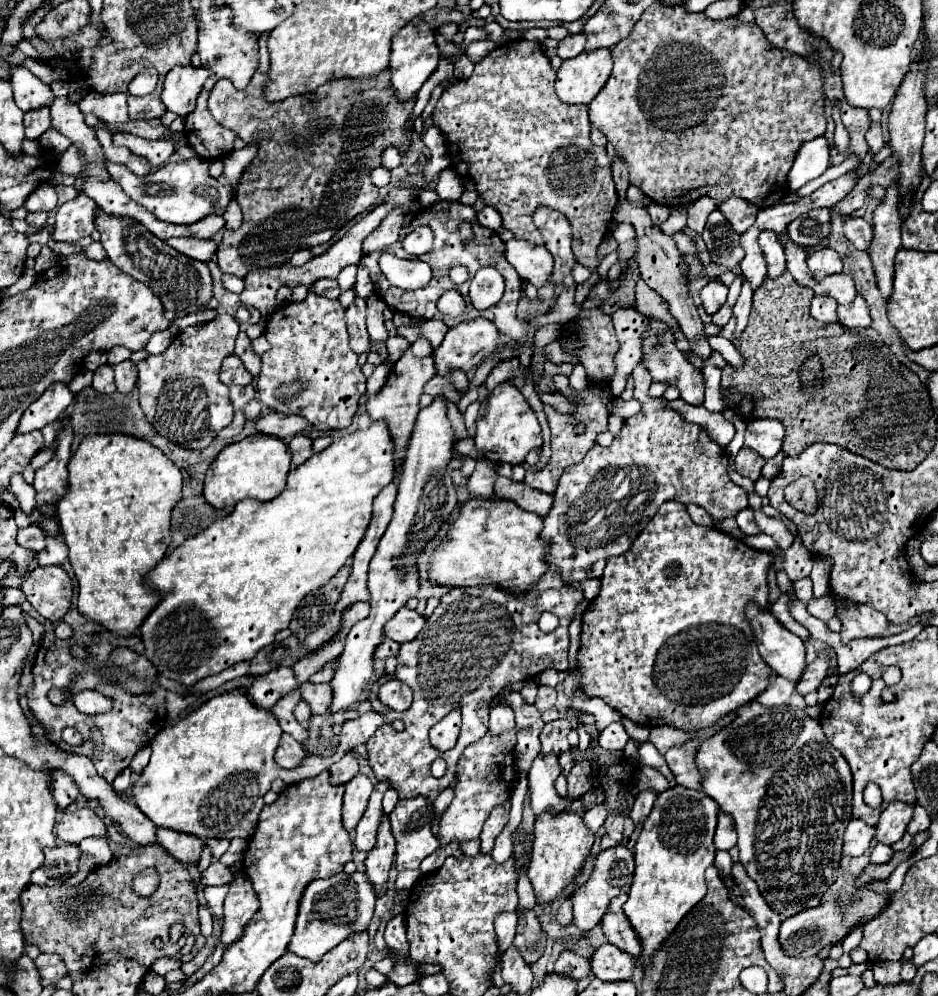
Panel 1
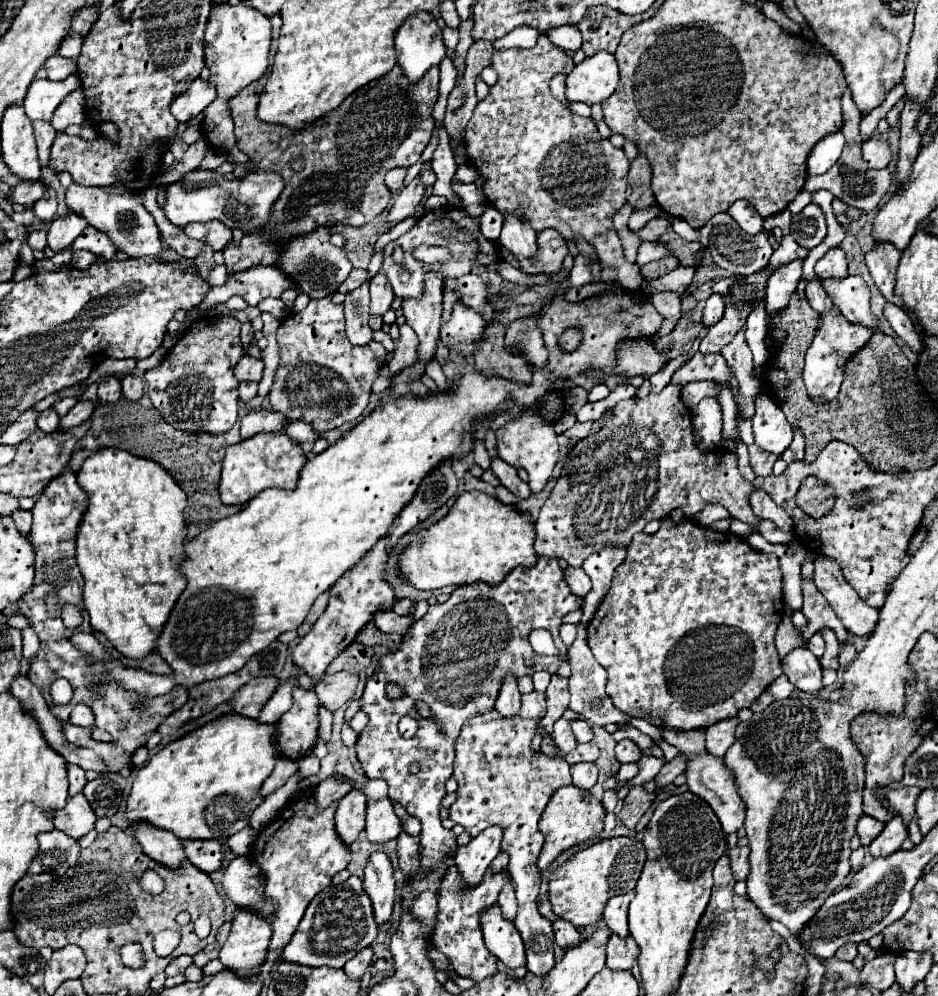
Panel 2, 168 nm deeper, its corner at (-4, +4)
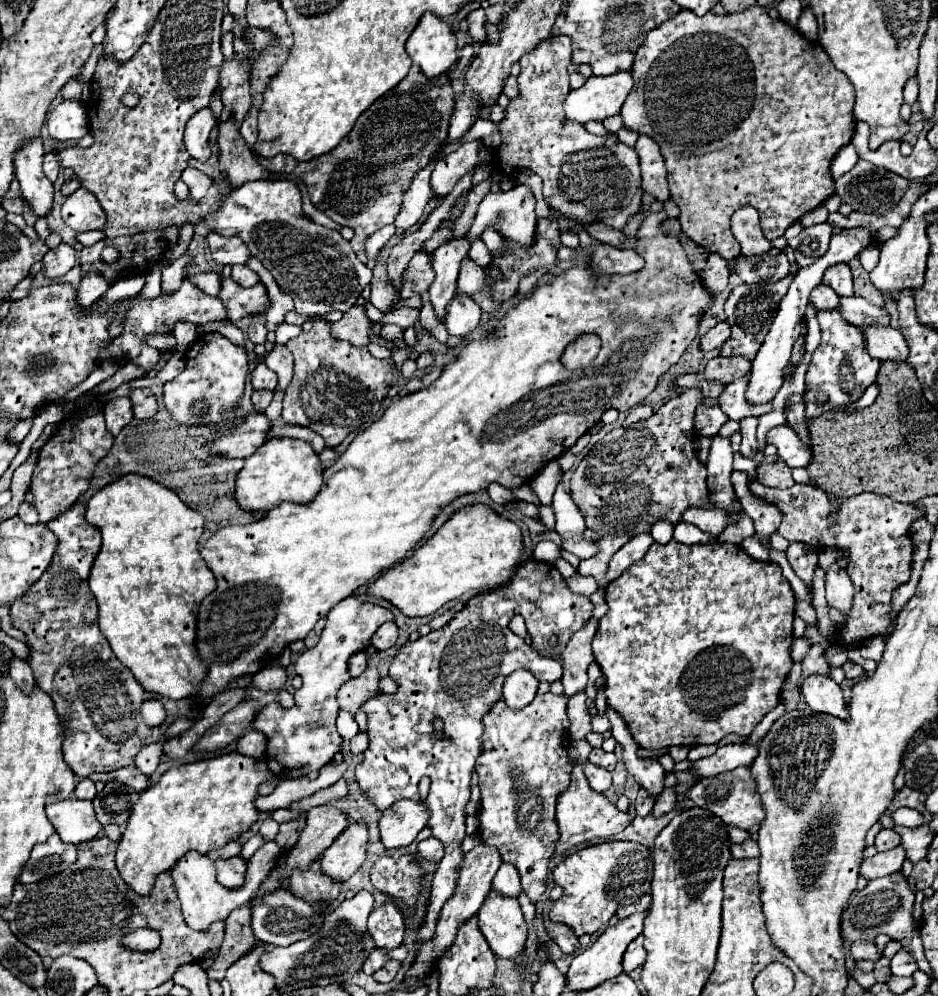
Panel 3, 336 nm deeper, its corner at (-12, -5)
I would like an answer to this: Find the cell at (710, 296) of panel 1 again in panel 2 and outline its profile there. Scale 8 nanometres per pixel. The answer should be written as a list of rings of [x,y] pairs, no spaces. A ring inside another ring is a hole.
[[[712,294],[704,306],[704,326],[714,326],[716,322],[720,322],[724,314],[724,298],[720,294]]]

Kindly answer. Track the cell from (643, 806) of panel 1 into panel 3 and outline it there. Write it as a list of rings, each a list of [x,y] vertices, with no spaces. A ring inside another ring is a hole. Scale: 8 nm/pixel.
[[[724,745],[710,757],[698,759],[690,765],[690,773],[698,777],[710,777],[724,771],[732,771],[740,765],[750,765],[756,757],[756,745]]]

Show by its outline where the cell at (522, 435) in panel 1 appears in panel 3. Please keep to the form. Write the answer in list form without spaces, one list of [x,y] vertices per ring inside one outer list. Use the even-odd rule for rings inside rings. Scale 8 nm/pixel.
[[[560,473],[560,481],[556,485],[550,507],[554,509],[554,517],[556,517],[556,531],[562,537],[562,549],[574,553],[580,559],[592,557],[596,553],[596,547],[592,541],[582,539],[584,517],[580,515],[580,511],[576,511],[576,505],[572,503],[570,495],[564,491],[562,473]]]

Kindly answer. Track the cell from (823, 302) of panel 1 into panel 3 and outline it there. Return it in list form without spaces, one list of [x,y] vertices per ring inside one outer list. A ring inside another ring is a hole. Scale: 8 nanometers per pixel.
[[[818,285],[812,293],[810,293],[810,301],[814,303],[814,307],[818,311],[832,311],[832,309],[838,309],[840,307],[840,297],[832,291],[832,287],[828,285]]]

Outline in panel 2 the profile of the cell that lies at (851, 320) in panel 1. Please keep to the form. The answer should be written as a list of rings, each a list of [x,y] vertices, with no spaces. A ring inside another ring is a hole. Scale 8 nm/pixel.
[[[832,308],[834,312],[824,310],[824,314],[820,314],[820,326],[816,330],[814,342],[810,344],[808,352],[806,352],[806,366],[804,366],[804,384],[810,396],[824,396],[828,402],[834,400],[838,396],[840,384],[844,380],[844,366],[846,362],[868,344],[868,340],[872,338],[872,330],[860,324],[850,324],[846,318],[842,318],[842,314],[838,312],[838,308]]]

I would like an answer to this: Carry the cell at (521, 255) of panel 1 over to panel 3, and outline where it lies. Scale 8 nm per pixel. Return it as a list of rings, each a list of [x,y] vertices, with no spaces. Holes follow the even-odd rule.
[[[516,185],[514,189],[510,189],[506,193],[504,191],[488,193],[480,201],[478,213],[474,217],[474,223],[472,223],[466,239],[474,241],[476,237],[480,237],[480,233],[484,233],[488,227],[492,227],[502,237],[520,243],[524,249],[530,249],[536,243],[536,225],[538,225],[538,217],[534,213],[534,195],[530,193],[530,189],[526,185]]]

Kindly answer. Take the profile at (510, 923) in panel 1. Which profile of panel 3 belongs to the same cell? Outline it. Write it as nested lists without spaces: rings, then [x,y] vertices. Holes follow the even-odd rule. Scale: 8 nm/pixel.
[[[504,863],[494,881],[492,881],[492,887],[494,891],[498,891],[500,895],[504,897],[512,897],[512,899],[518,899],[518,895],[522,893],[522,883],[520,883],[520,875],[518,875],[518,869],[510,863]]]

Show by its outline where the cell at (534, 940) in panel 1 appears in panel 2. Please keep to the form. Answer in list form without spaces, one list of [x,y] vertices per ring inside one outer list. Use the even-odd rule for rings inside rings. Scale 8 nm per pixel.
[[[534,690],[522,694],[522,708],[512,718],[504,718],[496,710],[468,718],[456,738],[454,778],[458,780],[458,800],[450,806],[450,820],[460,824],[470,836],[478,836],[488,826],[502,828],[501,850],[510,856],[508,872],[518,898],[514,924],[526,946],[526,968],[534,976],[546,976],[554,966],[552,922],[540,916],[536,902],[540,890],[540,870],[536,860],[544,844],[538,820],[550,796],[560,786],[570,784],[570,764],[566,760],[552,760],[542,753],[537,757],[533,754],[532,739],[544,714],[546,698]]]

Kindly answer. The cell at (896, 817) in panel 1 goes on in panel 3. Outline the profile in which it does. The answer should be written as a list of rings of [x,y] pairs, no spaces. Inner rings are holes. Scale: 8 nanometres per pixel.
[[[898,845],[886,853],[876,853],[874,857],[864,859],[860,865],[860,875],[864,875],[868,881],[886,877],[894,871],[900,871],[904,859],[906,859],[906,851],[902,845]]]

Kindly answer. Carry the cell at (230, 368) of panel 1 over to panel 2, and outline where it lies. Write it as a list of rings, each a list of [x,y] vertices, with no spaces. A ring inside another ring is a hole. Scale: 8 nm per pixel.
[[[242,356],[242,360],[234,368],[234,374],[236,374],[238,380],[254,380],[254,382],[260,382],[262,370],[264,370],[264,362],[262,360],[252,358],[252,356]]]

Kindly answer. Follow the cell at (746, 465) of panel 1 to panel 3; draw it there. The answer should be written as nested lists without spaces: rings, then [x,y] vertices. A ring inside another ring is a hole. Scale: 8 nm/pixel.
[[[766,457],[758,467],[758,481],[768,487],[786,489],[794,485],[790,467],[780,457]]]

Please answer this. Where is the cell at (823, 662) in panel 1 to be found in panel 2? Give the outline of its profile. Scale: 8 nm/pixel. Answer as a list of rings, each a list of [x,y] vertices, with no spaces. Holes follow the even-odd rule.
[[[820,628],[818,630],[822,634],[822,638],[826,640],[826,652],[824,652],[824,658],[820,660],[822,668],[834,668],[838,670],[838,640],[836,640],[836,634],[830,630],[830,628]]]

